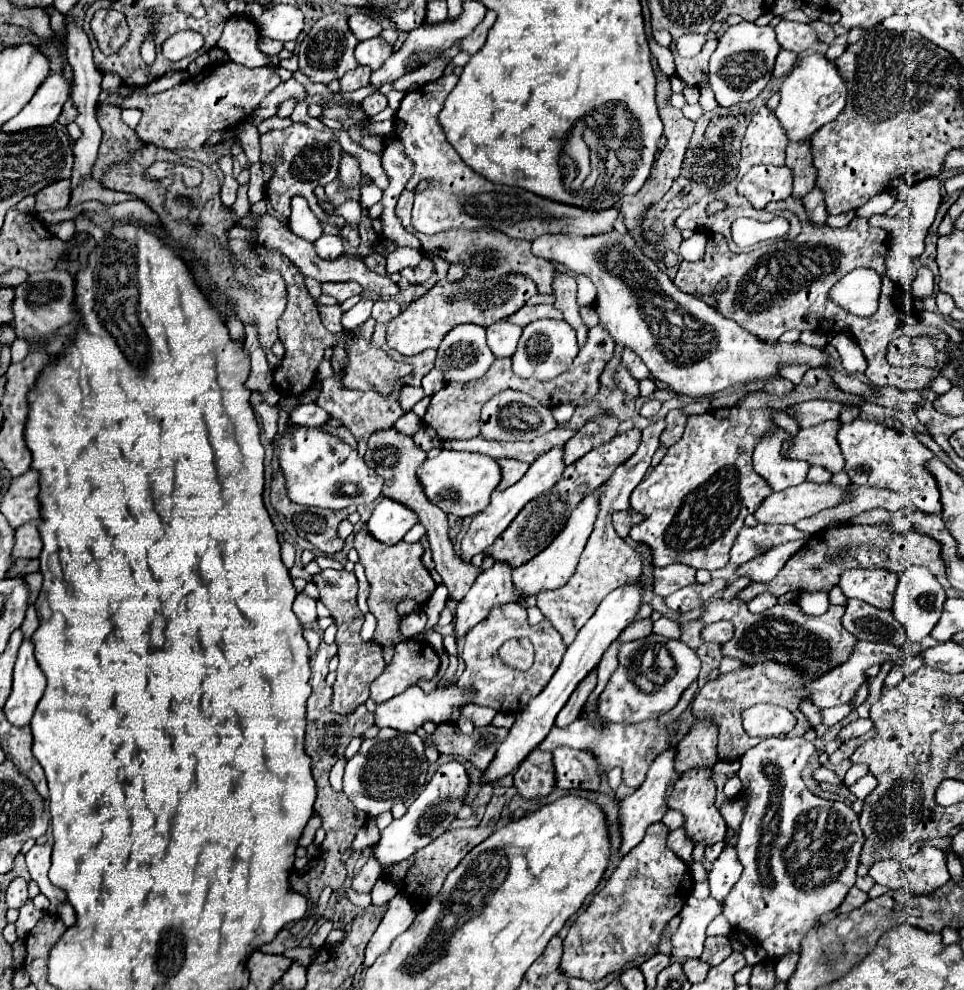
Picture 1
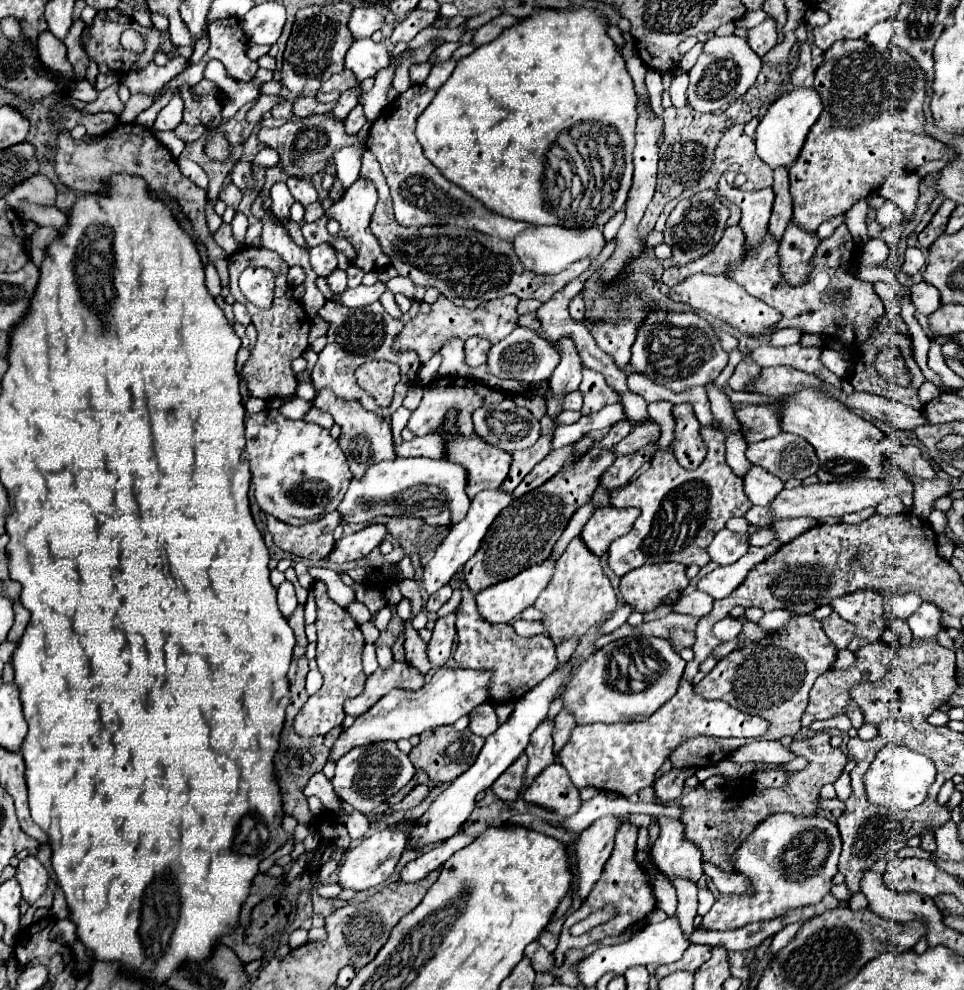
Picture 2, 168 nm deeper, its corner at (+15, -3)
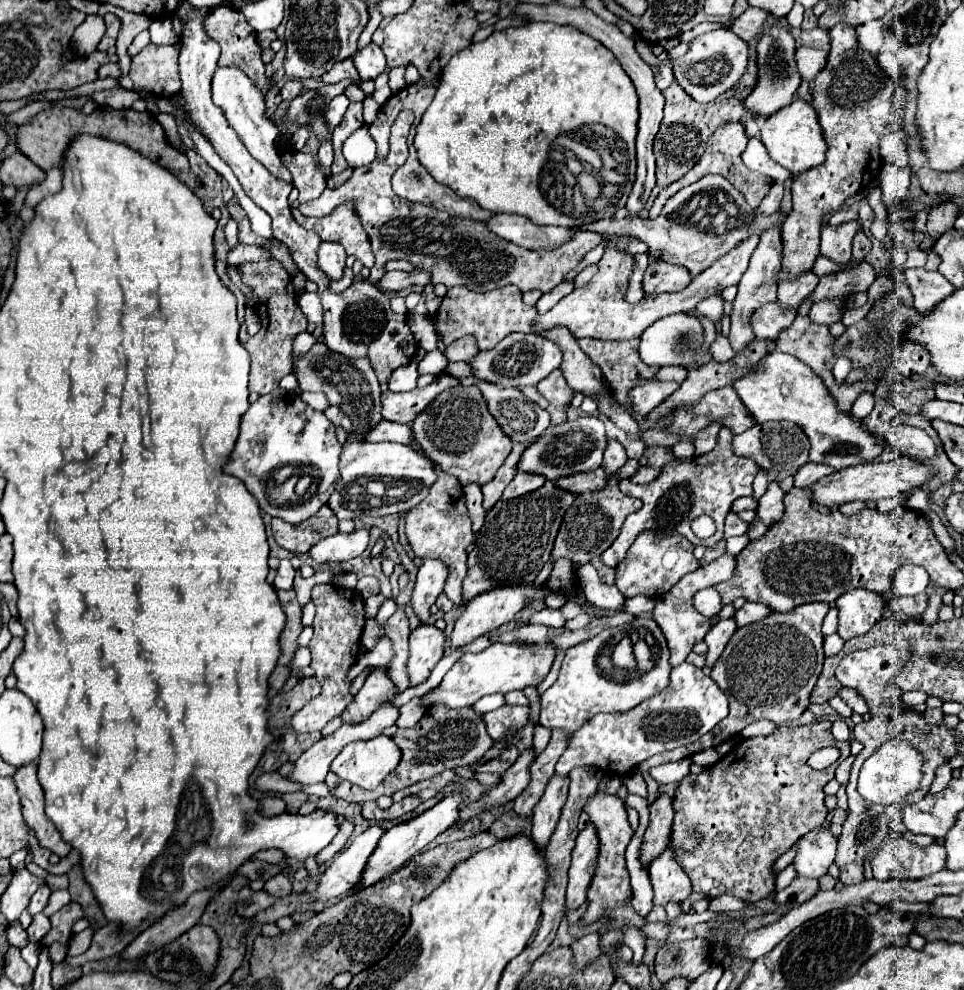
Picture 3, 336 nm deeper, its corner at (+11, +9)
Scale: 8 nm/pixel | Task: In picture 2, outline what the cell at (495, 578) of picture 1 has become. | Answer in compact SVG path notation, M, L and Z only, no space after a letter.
M454 612L436 620L436 628L434 628L428 648L426 648L432 668L440 668L452 656L452 644L454 644L454 636L456 636L454 620L456 620Z

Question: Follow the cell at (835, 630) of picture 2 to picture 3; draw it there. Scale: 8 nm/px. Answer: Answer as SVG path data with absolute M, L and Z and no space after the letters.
M830 608L826 618L824 618L822 632L824 632L824 636L830 636L830 634L836 634L836 628L838 628L838 610Z

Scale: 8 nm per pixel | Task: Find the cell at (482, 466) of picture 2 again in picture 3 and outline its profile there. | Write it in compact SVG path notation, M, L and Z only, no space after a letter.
M456 386L456 388L450 388L448 392L442 392L420 416L416 416L416 420L412 424L412 432L414 432L416 440L420 442L422 450L432 460L436 460L436 466L440 470L456 476L462 486L472 484L472 482L482 486L488 480L492 480L496 476L496 470L504 464L504 460L508 458L508 454L512 450L512 442L498 428L496 420L492 420L478 386Z

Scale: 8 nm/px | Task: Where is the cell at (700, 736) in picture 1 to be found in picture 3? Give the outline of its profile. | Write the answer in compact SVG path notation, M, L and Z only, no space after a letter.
M660 794L654 804L650 804L650 826L644 834L640 860L642 866L650 864L670 842L672 832L672 820L674 820L674 808L672 798L668 794Z

